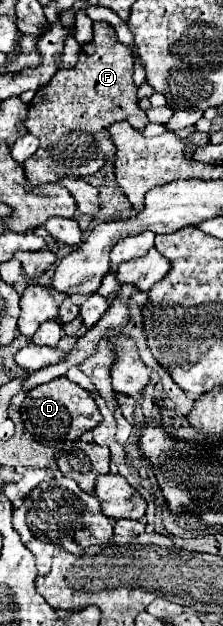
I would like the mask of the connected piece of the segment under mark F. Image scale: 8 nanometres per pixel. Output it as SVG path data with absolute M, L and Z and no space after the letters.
M106 21L94 23L94 37L80 49L80 59L74 69L58 71L48 85L36 91L34 99L30 101L30 111L26 119L28 133L40 139L40 149L24 161L26 177L34 185L40 183L56 183L62 177L84 177L96 173L102 165L108 163L108 157L114 157L114 143L108 137L108 127L114 121L128 121L134 129L144 129L148 119L146 113L136 103L136 85L132 81L134 71L134 57L128 45L116 39L114 27Z

